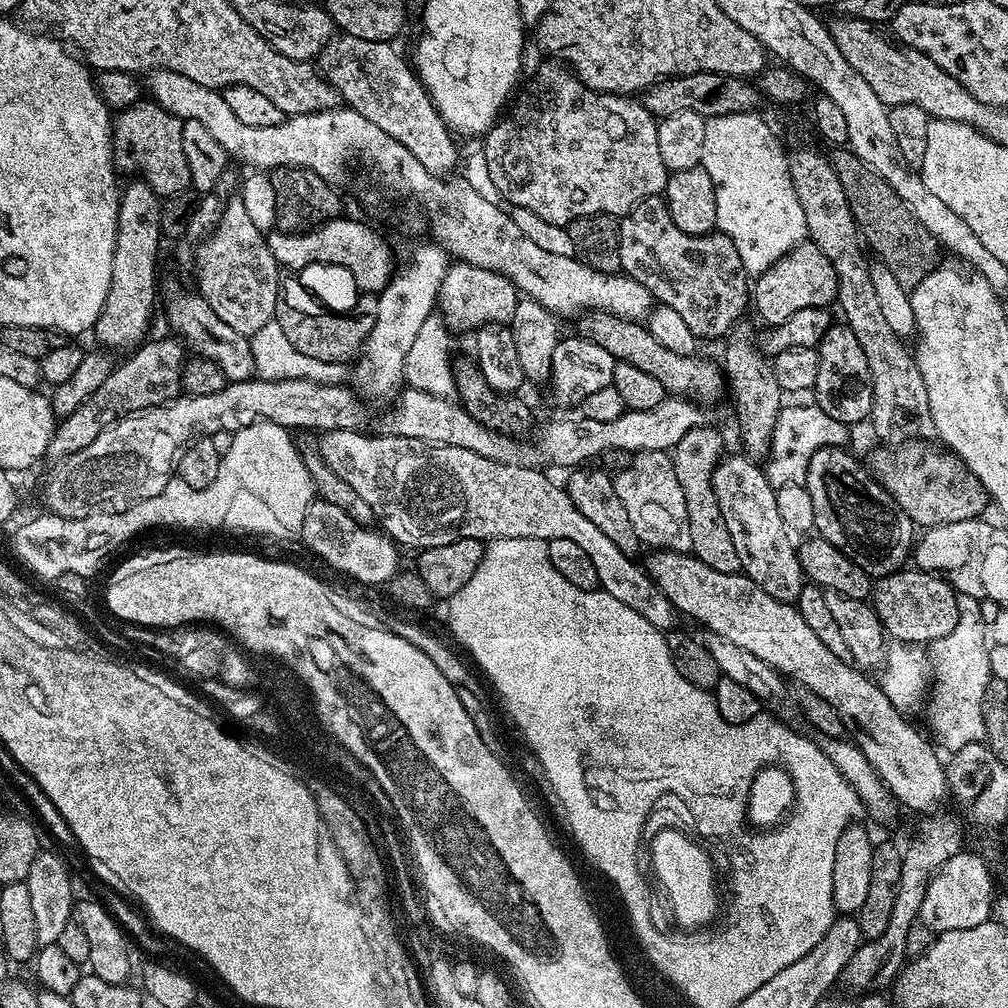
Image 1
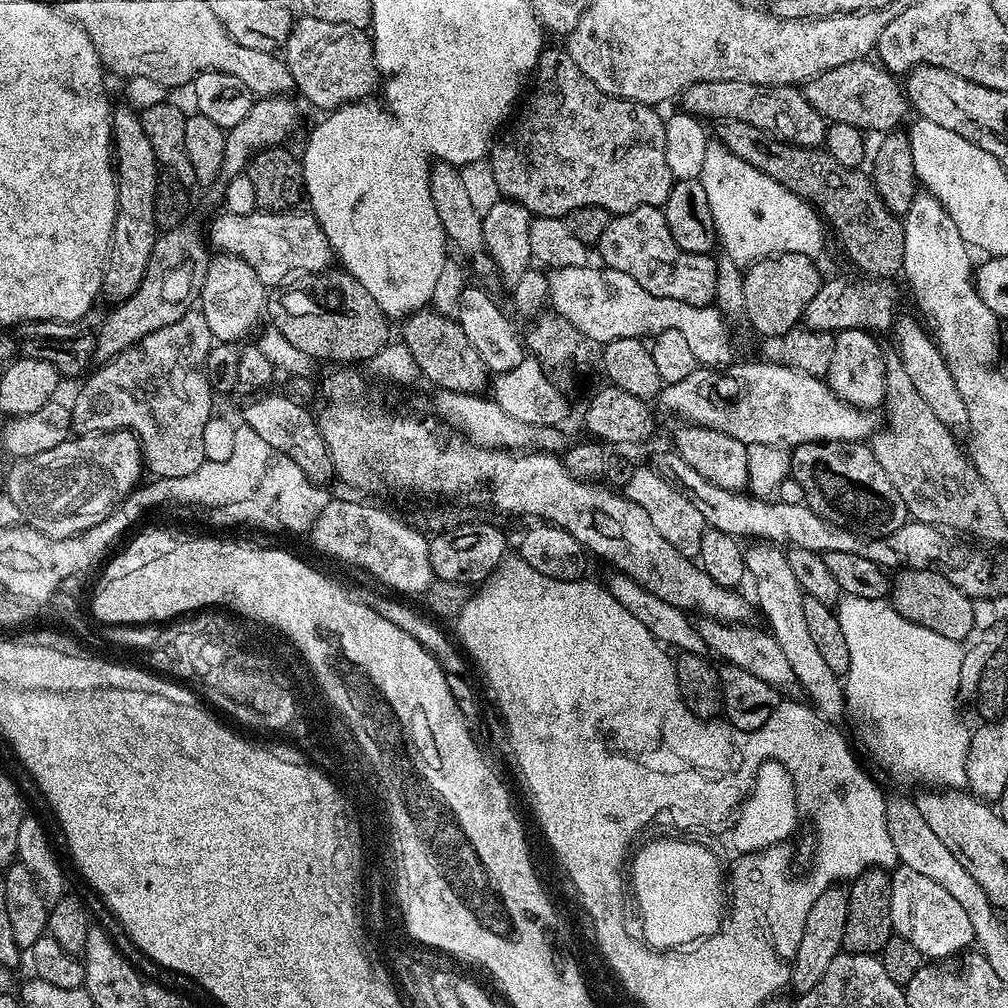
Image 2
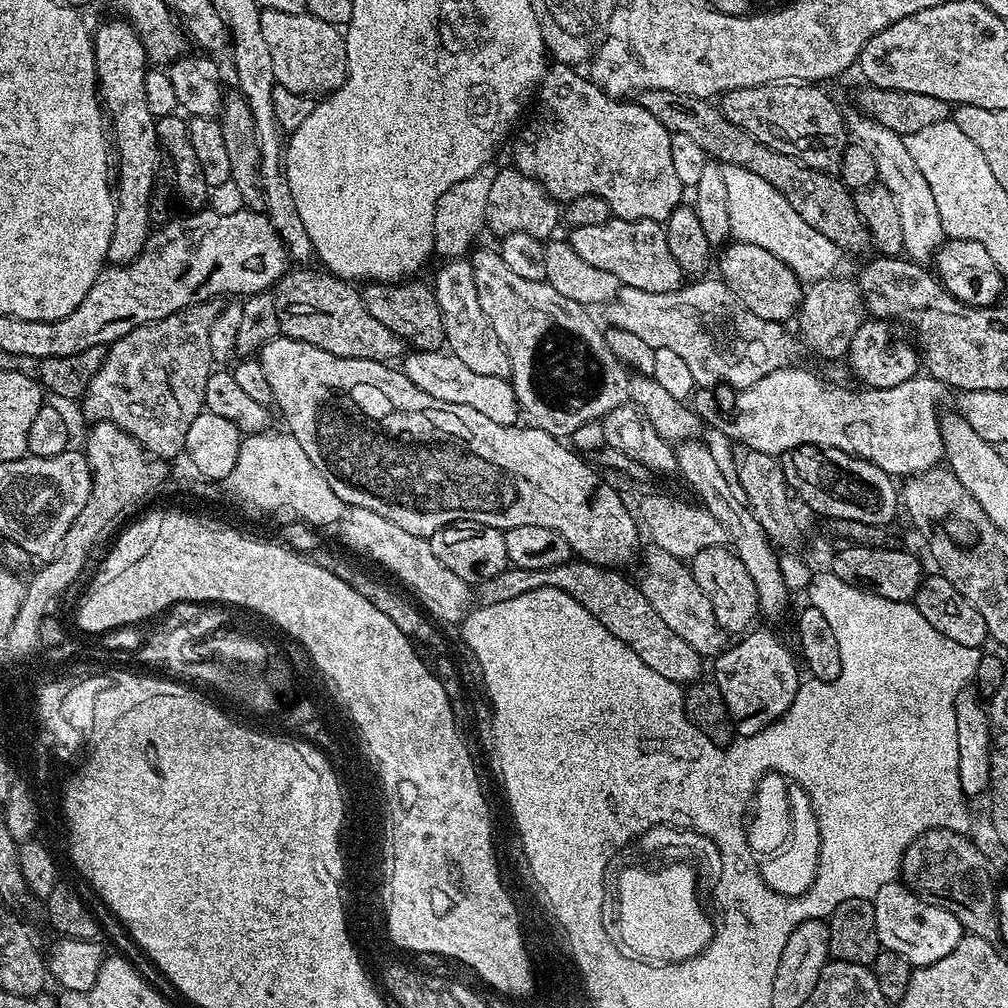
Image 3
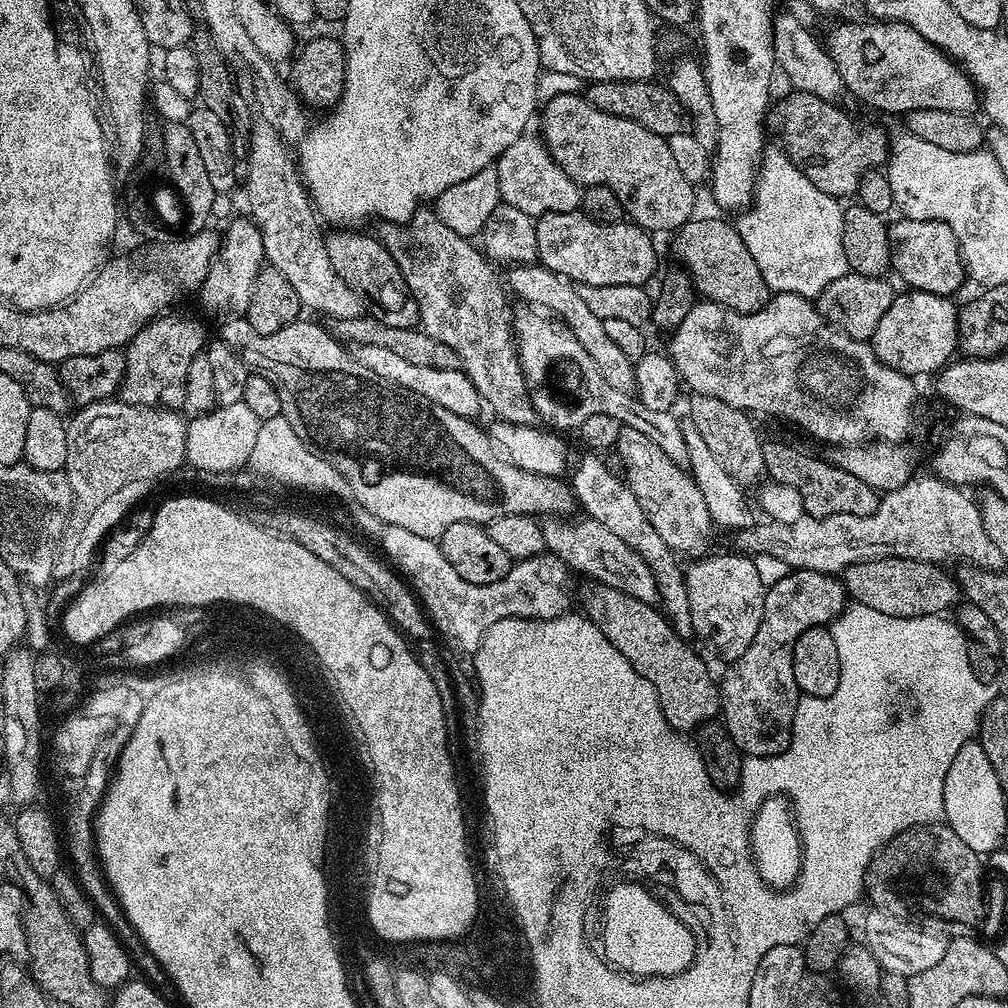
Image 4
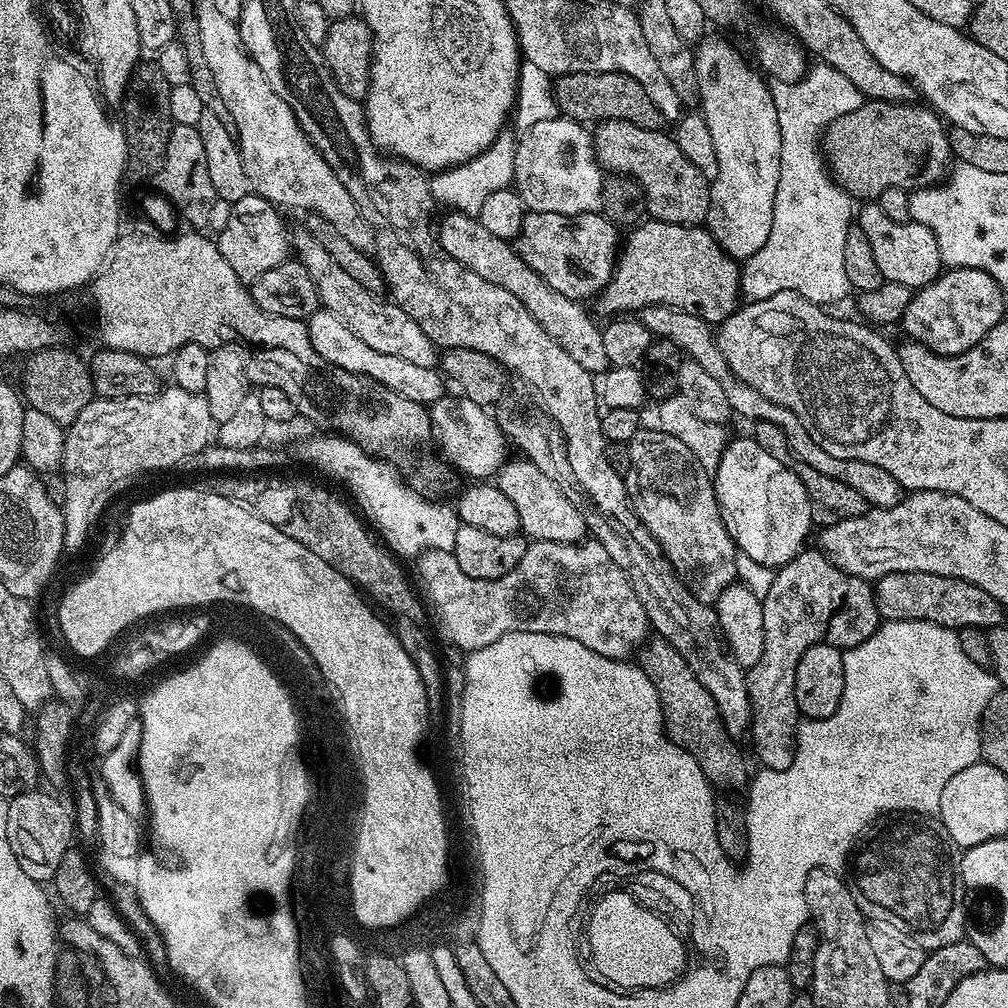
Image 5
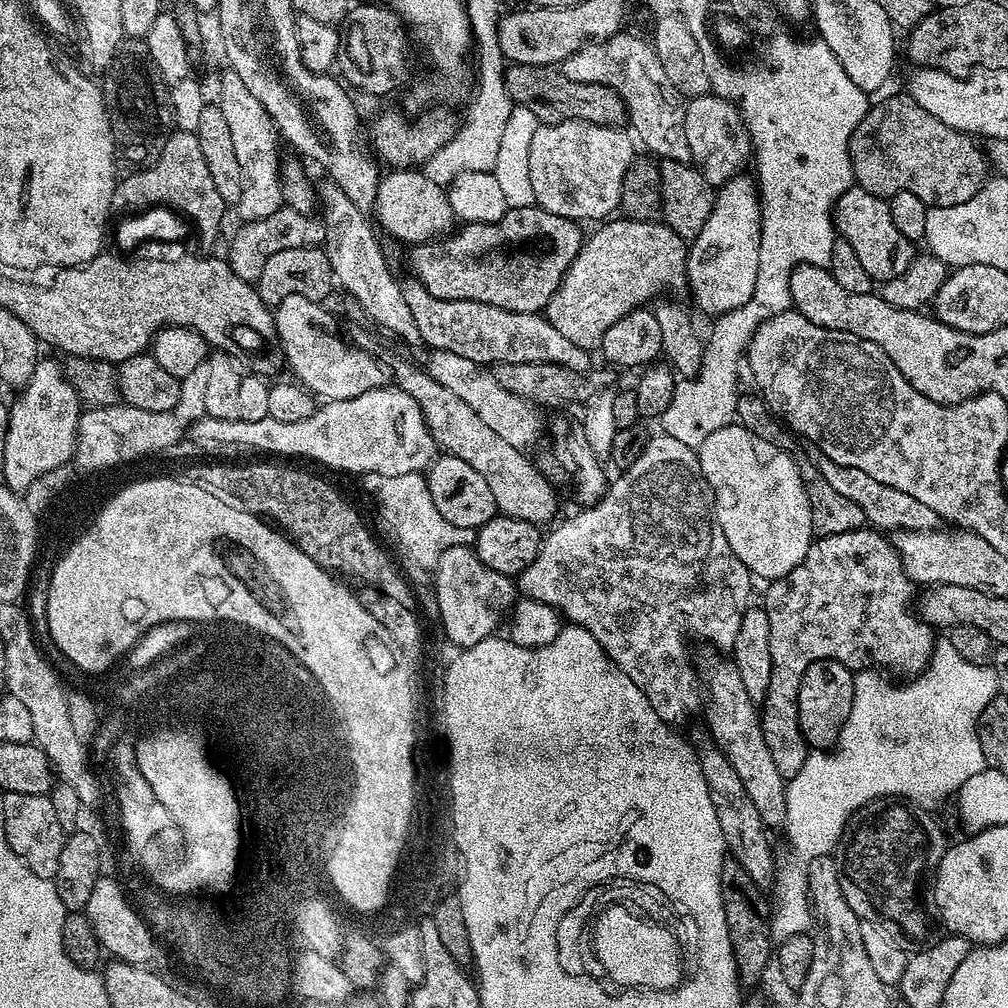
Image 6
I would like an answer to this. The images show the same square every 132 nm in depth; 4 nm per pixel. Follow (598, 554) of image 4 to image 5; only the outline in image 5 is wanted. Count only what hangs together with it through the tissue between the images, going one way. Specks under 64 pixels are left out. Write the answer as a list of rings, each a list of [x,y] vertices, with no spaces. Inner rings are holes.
[[[509,458],[505,460],[500,471],[494,477],[497,488],[510,498],[510,503],[518,509],[518,522],[520,532],[532,540],[545,540],[546,542],[562,542],[563,544],[579,544],[589,535],[588,523],[582,518],[578,506],[538,470],[528,460],[523,458]]]

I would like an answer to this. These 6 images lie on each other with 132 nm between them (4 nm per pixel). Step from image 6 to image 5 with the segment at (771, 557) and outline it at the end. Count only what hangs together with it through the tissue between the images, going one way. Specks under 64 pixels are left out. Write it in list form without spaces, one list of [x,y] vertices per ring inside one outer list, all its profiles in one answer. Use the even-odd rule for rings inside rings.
[[[735,437],[729,441],[727,447],[724,448],[722,461],[713,475],[713,484],[723,524],[739,551],[744,552],[756,562],[775,569],[788,564],[805,547],[807,543],[805,540],[814,526],[806,488],[795,471],[788,468],[787,464],[771,457],[758,444],[755,437],[738,439]]]

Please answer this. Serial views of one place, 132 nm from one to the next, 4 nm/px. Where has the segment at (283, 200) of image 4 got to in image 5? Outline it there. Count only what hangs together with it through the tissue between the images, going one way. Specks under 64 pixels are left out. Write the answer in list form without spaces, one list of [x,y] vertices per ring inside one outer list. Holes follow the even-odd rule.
[[[300,230],[297,236],[295,233],[290,244],[294,249],[295,259],[299,260],[302,266],[306,266],[306,274],[314,278],[314,286],[318,290],[323,311],[334,314],[373,350],[391,354],[393,358],[406,358],[406,362],[414,362],[414,366],[437,367],[437,345],[433,344],[430,338],[426,338],[422,326],[418,326],[418,322],[414,322],[414,318],[410,318],[410,314],[406,314],[406,310],[402,310],[399,304],[383,304],[377,293],[366,290],[362,282],[354,282],[354,278],[350,278],[350,274],[346,274],[346,270],[342,270],[342,266],[338,266],[338,262],[334,262],[330,254],[326,254],[322,242],[318,242],[318,238],[311,236],[308,231]]]

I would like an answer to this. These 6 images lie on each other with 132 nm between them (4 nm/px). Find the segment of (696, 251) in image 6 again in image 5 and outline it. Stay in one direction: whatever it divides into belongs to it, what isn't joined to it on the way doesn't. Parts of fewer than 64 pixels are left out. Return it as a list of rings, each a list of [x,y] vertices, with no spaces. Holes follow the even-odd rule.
[[[705,35],[703,39],[695,45],[695,56],[693,58],[694,70],[697,76],[698,111],[704,117],[706,127],[710,129],[710,138],[714,138],[714,154],[718,154],[718,174],[710,182],[710,206],[708,207],[708,219],[706,227],[711,232],[712,237],[722,246],[722,250],[737,262],[743,262],[753,256],[770,238],[770,226],[774,222],[774,194],[778,194],[778,174],[780,173],[780,155],[782,154],[782,134],[778,130],[778,110],[774,110],[774,98],[769,83],[766,83],[752,73],[752,68],[736,53],[736,48],[732,44],[727,44],[720,36]]]

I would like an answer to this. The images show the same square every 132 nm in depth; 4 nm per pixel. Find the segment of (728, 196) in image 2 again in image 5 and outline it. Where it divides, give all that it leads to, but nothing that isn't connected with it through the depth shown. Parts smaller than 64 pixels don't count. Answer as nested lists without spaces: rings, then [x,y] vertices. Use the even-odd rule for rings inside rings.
[[[819,62],[813,65],[798,82],[776,82],[771,85],[774,110],[778,110],[778,130],[782,134],[778,194],[774,194],[774,222],[770,226],[770,238],[766,238],[762,250],[743,261],[740,269],[740,291],[743,299],[748,302],[765,300],[782,290],[790,290],[815,304],[832,306],[828,304],[836,304],[850,293],[846,278],[846,234],[854,224],[854,200],[832,179],[822,155],[822,137],[824,129],[830,122],[834,122],[834,118],[842,118],[842,114],[858,110],[866,98],[858,86],[854,86],[846,74],[838,74],[834,66]]]

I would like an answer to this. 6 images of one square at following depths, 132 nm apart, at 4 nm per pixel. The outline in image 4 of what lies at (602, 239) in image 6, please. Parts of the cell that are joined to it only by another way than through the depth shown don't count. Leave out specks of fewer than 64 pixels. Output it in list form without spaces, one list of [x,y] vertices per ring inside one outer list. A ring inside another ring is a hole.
[[[712,216],[693,218],[685,222],[675,233],[676,241],[672,252],[692,280],[692,286],[703,299],[712,300],[715,304],[726,306],[735,312],[756,312],[768,305],[770,290],[758,262],[750,258],[746,242],[742,242],[740,233],[731,223],[715,220]]]

